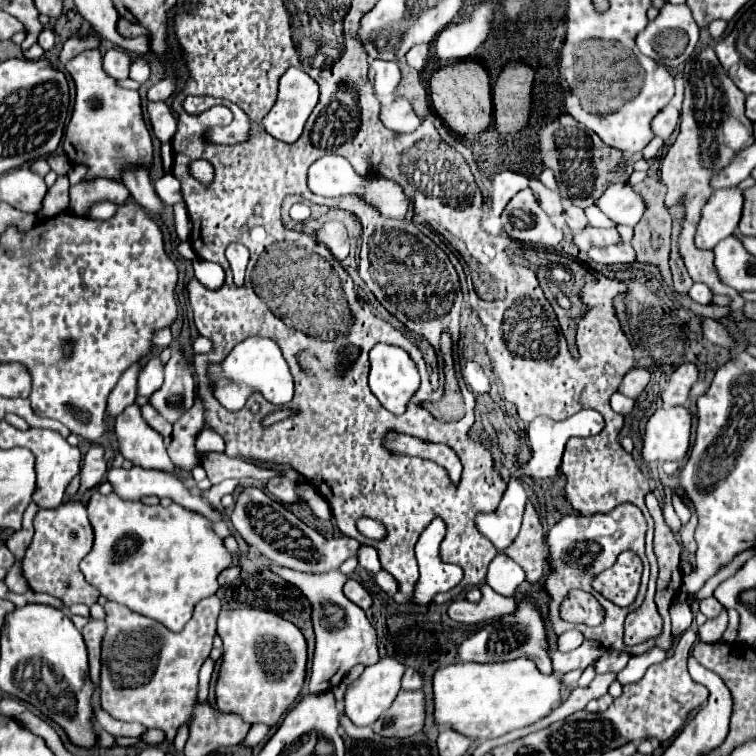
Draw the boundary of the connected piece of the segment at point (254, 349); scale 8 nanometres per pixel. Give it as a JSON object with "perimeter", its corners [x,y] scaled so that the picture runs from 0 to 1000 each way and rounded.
{"perimeter":[[[335,444],[308,460],[308,466],[287,484],[276,484],[284,505],[283,525],[302,542],[319,542],[337,516],[343,516],[361,534],[380,534],[388,526],[388,500],[372,468],[372,460],[353,447]]]}

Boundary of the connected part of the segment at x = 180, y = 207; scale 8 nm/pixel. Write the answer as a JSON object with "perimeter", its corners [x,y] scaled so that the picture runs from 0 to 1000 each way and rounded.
{"perimeter":[[[242,267],[231,270],[229,272],[231,278],[231,299],[234,299],[234,310],[237,310],[237,317],[247,317],[250,315],[250,307],[253,307],[253,291],[250,291],[250,283],[247,283],[247,275]]]}

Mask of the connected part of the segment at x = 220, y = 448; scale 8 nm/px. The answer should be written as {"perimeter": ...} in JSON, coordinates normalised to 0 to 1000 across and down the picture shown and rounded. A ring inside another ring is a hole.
{"perimeter":[[[271,566],[263,579],[261,579],[261,595],[266,601],[274,601],[274,598],[298,598],[298,585],[292,582],[290,574],[284,574],[279,566]]]}

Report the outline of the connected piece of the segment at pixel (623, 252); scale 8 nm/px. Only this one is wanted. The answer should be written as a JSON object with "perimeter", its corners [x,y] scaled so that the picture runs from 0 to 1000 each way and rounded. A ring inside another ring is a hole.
{"perimeter":[[[835,323],[784,328],[779,339],[792,349],[837,349],[840,347],[840,331]]]}

